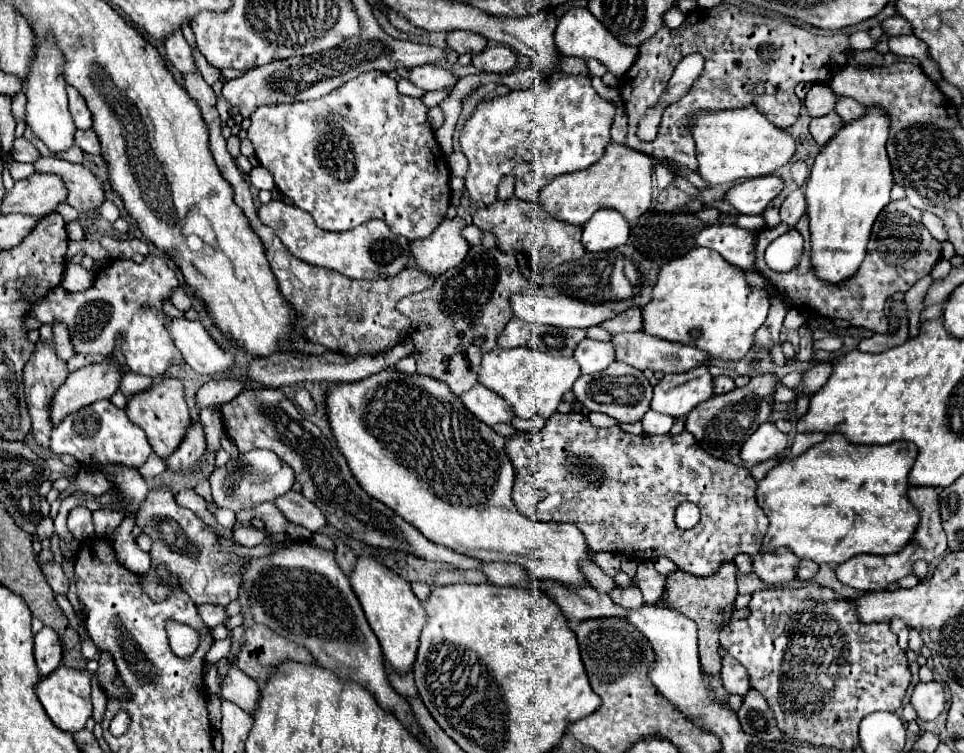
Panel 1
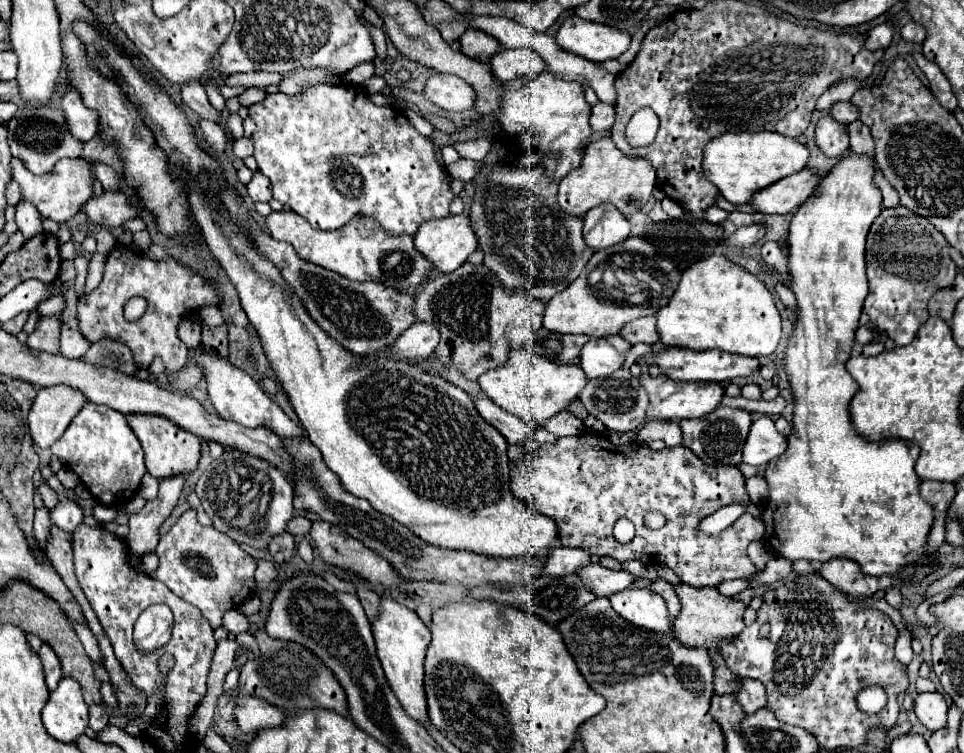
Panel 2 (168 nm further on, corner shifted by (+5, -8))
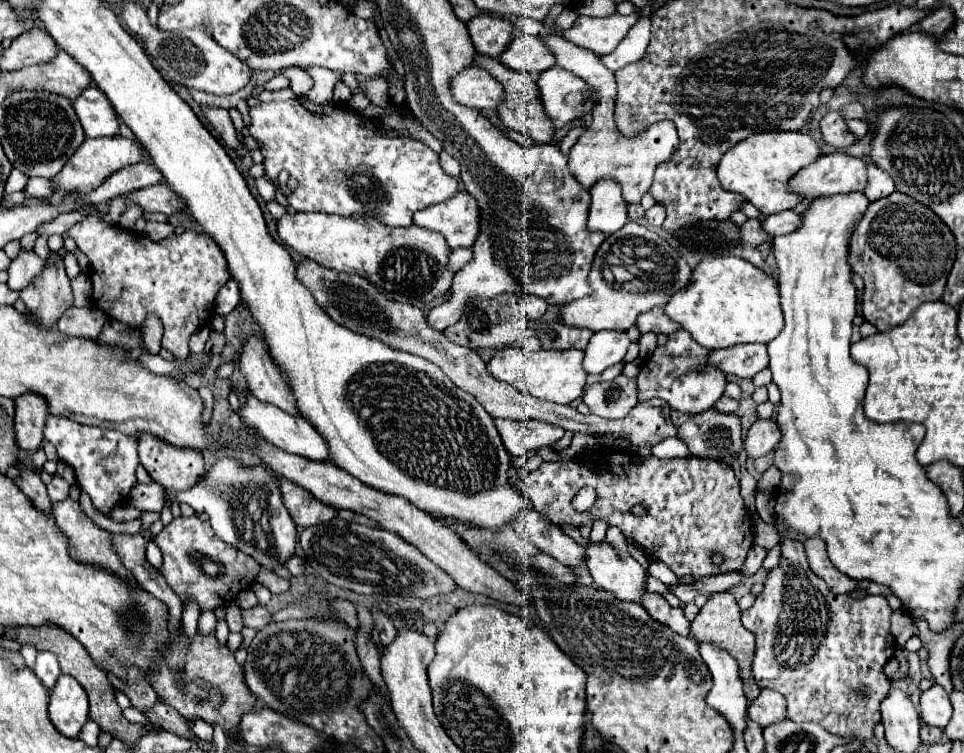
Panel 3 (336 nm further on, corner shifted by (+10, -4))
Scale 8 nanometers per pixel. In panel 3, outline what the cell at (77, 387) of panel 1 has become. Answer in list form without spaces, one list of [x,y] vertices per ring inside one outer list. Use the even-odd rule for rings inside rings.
[[[26,394],[16,398],[14,432],[20,450],[38,450],[42,446],[44,422],[50,416],[46,402],[38,394]]]

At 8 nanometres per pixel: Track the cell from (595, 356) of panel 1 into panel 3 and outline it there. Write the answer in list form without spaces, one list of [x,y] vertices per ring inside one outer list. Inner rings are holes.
[[[596,332],[584,350],[584,370],[600,374],[608,366],[622,362],[628,346],[630,338],[626,332]]]

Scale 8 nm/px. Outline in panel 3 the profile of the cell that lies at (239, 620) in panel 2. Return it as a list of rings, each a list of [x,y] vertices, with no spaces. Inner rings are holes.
[[[256,606],[256,608],[244,610],[242,618],[244,618],[244,626],[250,626],[254,630],[260,630],[272,622],[272,614],[266,610],[266,606]]]

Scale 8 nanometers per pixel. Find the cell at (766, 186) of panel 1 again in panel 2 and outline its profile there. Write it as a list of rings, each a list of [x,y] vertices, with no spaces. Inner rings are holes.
[[[803,168],[797,174],[791,174],[759,192],[753,194],[749,206],[761,214],[787,214],[801,206],[819,184],[819,178]]]

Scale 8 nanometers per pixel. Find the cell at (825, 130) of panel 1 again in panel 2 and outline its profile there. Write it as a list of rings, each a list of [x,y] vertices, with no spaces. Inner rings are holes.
[[[823,116],[815,126],[815,142],[825,156],[841,156],[845,148],[849,148],[847,126]]]

